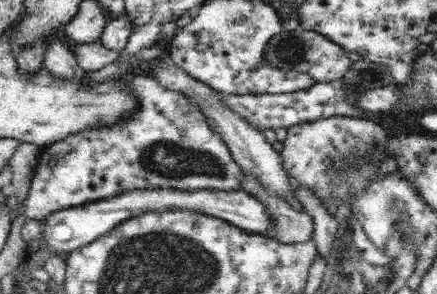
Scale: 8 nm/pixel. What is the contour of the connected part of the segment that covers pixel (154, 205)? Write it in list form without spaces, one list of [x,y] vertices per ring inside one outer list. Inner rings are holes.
[[[155,187],[136,188],[89,204],[59,210],[51,214],[45,221],[45,231],[52,248],[60,252],[71,253],[74,249],[84,244],[90,244],[101,236],[115,233],[120,224],[126,222],[126,220],[143,214],[170,211],[188,211],[214,217],[261,236],[266,235],[266,226],[268,226],[266,207],[256,198],[249,196],[244,190],[216,190],[210,188],[190,190]]]

